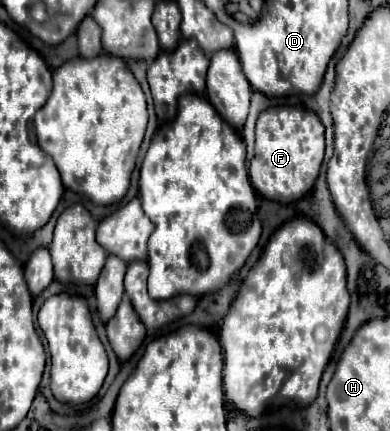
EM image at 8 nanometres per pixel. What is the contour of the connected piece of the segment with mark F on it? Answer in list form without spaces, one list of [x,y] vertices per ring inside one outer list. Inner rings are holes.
[[[301,106],[267,108],[257,118],[255,156],[249,162],[249,178],[267,200],[291,202],[305,196],[319,174],[325,156],[325,128],[313,110]]]

